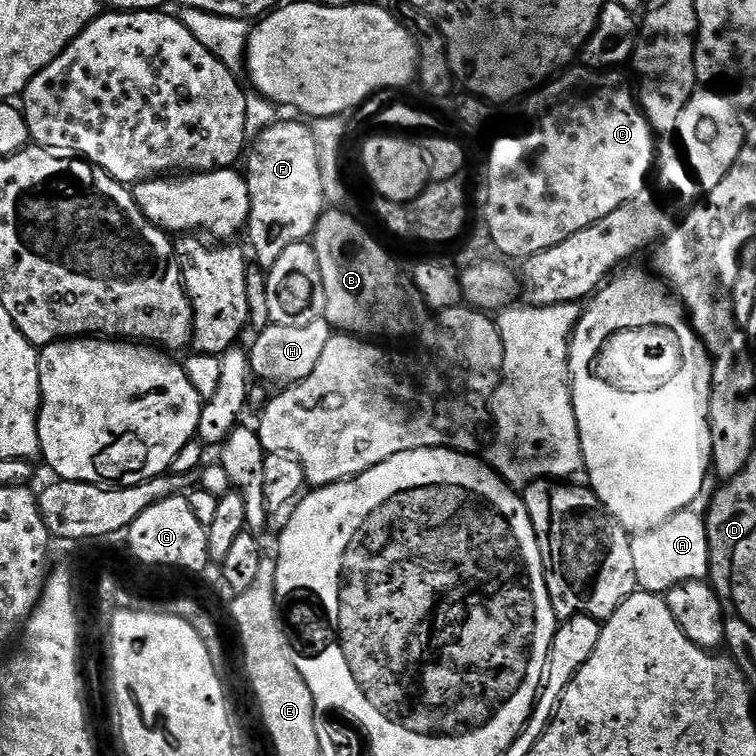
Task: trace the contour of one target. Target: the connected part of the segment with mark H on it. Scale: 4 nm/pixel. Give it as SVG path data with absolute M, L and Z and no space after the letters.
M317 318L306 326L278 326L269 323L256 336L248 352L248 366L253 377L265 380L268 384L287 386L310 378L314 366L318 366L318 354L326 347L326 342L334 335L334 329L327 320Z

